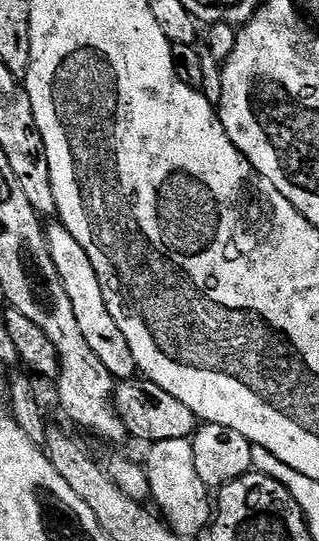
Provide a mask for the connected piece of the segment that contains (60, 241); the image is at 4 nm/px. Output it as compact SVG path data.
M54 222L45 228L45 241L51 254L51 262L55 262L55 270L63 282L63 290L67 290L67 298L71 298L71 310L75 310L75 318L79 322L79 330L82 331L87 346L94 350L116 381L132 379L137 372L134 354L127 338L115 323L115 318L111 318L107 302L103 302L103 290L99 286L95 266L91 266L91 258L87 258L87 250L83 250L83 246L75 242L71 230L67 230L60 222Z

